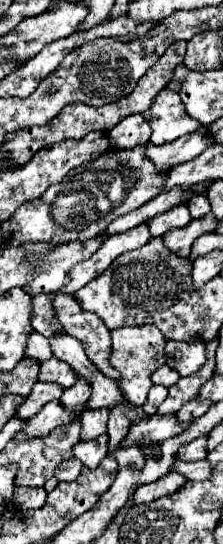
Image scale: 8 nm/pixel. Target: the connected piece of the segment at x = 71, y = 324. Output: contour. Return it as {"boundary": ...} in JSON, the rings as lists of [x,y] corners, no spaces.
{"boundary":[[[55,294],[53,298],[57,320],[67,330],[67,334],[79,338],[87,350],[89,360],[111,380],[119,380],[119,372],[111,366],[111,334],[97,314],[85,312],[75,302],[75,296]]]}

